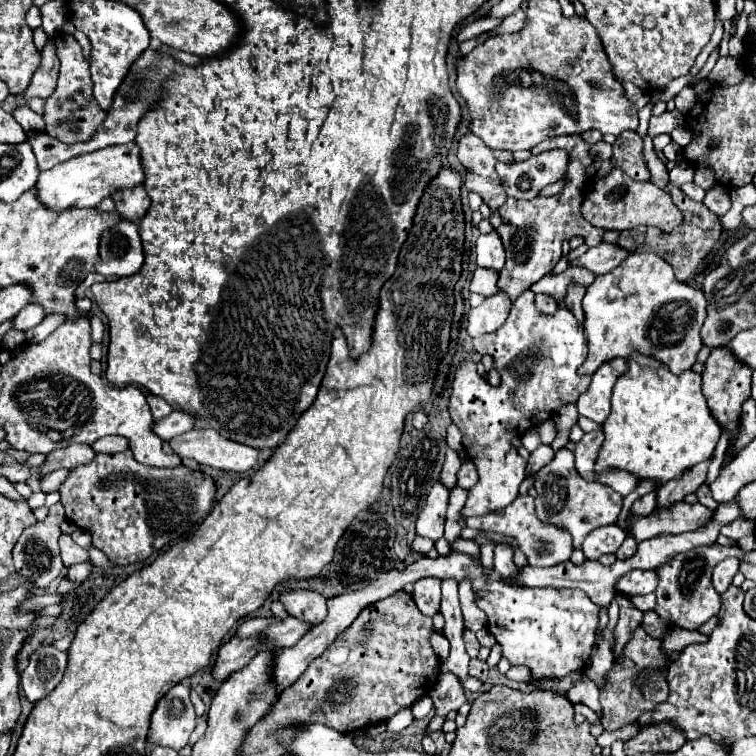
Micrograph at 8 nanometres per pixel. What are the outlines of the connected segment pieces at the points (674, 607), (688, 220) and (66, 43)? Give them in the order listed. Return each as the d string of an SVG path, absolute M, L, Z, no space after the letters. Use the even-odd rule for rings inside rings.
M713 544L709 548L695 548L695 550L687 550L687 554L677 554L675 558L671 558L671 562L659 566L657 570L659 582L655 588L657 604L653 612L657 612L657 616L669 622L671 626L683 630L699 630L701 624L705 624L709 618L719 614L719 606L721 606L721 596L715 592L711 584L711 572L721 560L731 556L739 560L745 558L745 554L739 548L731 548L731 546L723 548L719 544Z
M667 182L667 192L673 198L675 206L681 210L683 224L677 226L671 234L663 234L661 230L647 228L647 226L637 226L633 230L623 230L615 244L623 246L623 250L653 252L653 254L661 256L667 264L671 264L671 268L675 272L675 278L679 278L679 282L685 282L689 276L693 276L697 272L697 266L705 260L707 252L717 248L719 238L721 238L721 224L719 224L719 218L713 212L709 212L701 202L695 202L695 200L687 198L673 182Z
M59 34L55 40L57 40L57 58L61 60L61 70L59 70L55 92L45 100L45 108L43 108L45 134L51 134L67 144L87 142L87 138L95 134L95 128L103 124L103 118L107 112L93 98L89 62L85 60L83 50L77 44L77 40L71 34Z

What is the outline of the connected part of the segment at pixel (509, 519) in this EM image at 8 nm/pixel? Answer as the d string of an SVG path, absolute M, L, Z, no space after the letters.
M529 494L515 498L515 502L511 502L503 510L497 510L497 512L485 514L485 516L467 518L465 526L475 528L475 530L495 530L499 534L513 536L519 542L519 548L525 552L531 566L555 566L555 564L561 564L561 562L569 560L569 556L573 552L569 532L565 532L561 528L555 528L555 526L549 526L549 524L543 524L543 522L537 520L535 500Z

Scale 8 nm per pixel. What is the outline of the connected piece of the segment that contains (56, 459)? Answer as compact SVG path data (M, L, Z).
M71 444L67 448L49 452L45 462L39 468L39 474L43 478L43 476L47 476L49 472L53 472L57 468L75 468L79 464L87 464L93 456L95 456L95 452L91 450L91 446L87 446L87 444Z

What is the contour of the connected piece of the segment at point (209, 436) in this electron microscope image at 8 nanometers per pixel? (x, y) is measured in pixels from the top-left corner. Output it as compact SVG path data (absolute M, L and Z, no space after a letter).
M189 430L169 440L179 458L193 458L203 466L225 472L247 472L259 464L259 450L223 438L215 430Z

